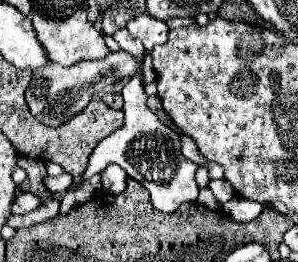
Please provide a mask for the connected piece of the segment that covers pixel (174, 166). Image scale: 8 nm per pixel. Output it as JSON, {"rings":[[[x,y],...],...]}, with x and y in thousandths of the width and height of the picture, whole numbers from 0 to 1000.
{"rings":[[[456,279],[416,324],[409,370],[416,370],[416,431],[423,431],[416,477],[389,508],[376,508],[349,538],[336,538],[336,553],[315,569],[315,584],[295,615],[282,683],[336,660],[336,645],[349,645],[349,630],[362,630],[362,615],[389,615],[450,691],[477,698],[503,729],[510,775],[530,805],[577,813],[611,775],[651,775],[664,760],[664,729],[671,729],[671,714],[658,706],[658,683],[651,683],[664,630],[611,592],[604,515],[584,492],[570,492],[564,477],[550,477],[490,408],[477,279]]]}

